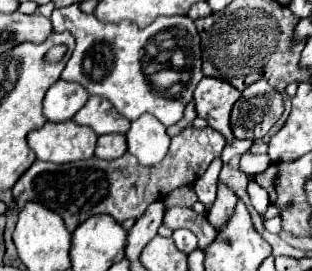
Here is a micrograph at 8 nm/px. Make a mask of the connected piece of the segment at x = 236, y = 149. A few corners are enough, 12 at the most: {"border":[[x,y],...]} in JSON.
{"border":[[250,139],[235,140],[223,149],[221,159],[227,163],[253,145]]}

